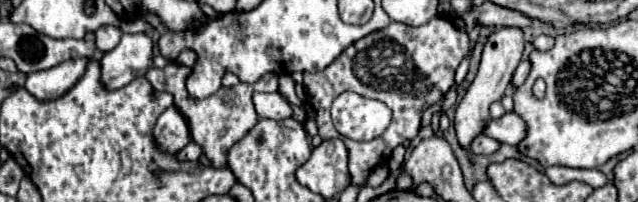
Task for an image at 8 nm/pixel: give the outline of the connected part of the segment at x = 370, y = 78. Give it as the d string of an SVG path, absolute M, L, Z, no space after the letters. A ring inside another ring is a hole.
M433 17L423 27L407 27L403 23L389 23L385 29L369 33L367 37L355 41L347 47L329 67L317 73L303 73L303 85L307 89L307 99L315 111L315 121L321 139L341 139L349 151L349 173L353 183L363 185L367 175L377 165L387 163L391 151L413 137L421 129L423 111L435 105L455 83L455 69L461 59L469 53L467 33L453 27L449 17ZM343 91L355 91L369 99L383 101L393 109L391 125L373 141L361 143L351 141L337 133L331 123L329 107L333 99Z

